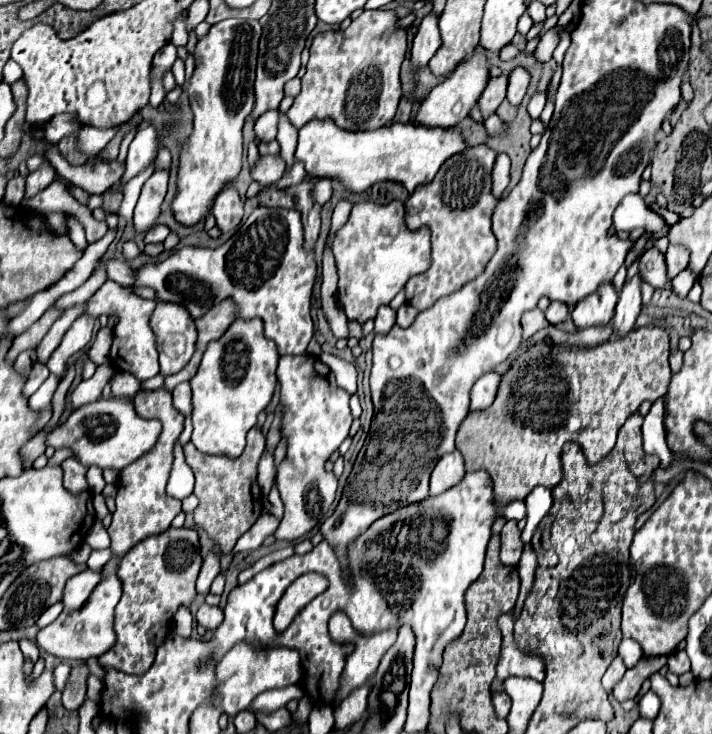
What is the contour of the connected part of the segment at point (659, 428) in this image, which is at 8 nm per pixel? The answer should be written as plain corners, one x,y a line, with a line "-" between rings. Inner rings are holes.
660,398
652,404
650,412
644,418
642,434
644,434
644,452
658,456
664,468
670,466
672,454
668,448
666,430
664,430
664,398

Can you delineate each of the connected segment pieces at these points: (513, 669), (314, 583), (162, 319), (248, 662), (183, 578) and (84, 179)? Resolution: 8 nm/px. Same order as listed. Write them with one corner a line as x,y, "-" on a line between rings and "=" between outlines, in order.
516,613
503,614
498,619
502,633
502,658
496,667
496,677
500,680
508,676
528,676
538,682
544,680
544,664
538,656
522,654
513,637
=
312,572
300,576
296,582
292,582
277,604
273,619
275,630
278,632
286,630
288,624
294,620
294,616
320,592
324,592
328,586
328,580
324,576
318,573
312,574
=
158,302
150,324
152,324
152,330
156,332
156,344
160,352
160,374
170,376
180,372
192,358
194,346
196,346
196,324
192,316
188,316
188,312
184,312
184,308
180,308
178,304
=
238,644
218,662
216,676
218,676
220,692
224,698
224,704
220,704
220,712
224,710
228,716
236,716
240,710
246,710
250,706
252,698
256,694
260,694
262,690
298,684
302,678
302,664
300,664
300,654
290,648
274,648
274,650
254,652
252,648
248,648
248,644
=
168,528
168,532
162,532
160,536
148,536
124,556
120,562
120,580
124,592
114,612
114,630
118,640
106,654
98,658
102,668
118,668
122,672
136,674
146,672
152,666
156,648
168,634
176,608
180,604
188,606
196,596
194,584
200,566
202,558
198,534
192,528
=
50,146
46,150
46,156
62,178
66,178
70,184
86,190
88,194
106,192
110,186
114,186
120,180
122,172
124,172
124,166
118,162
96,162
96,164
88,162
82,166
70,166
60,156
56,146

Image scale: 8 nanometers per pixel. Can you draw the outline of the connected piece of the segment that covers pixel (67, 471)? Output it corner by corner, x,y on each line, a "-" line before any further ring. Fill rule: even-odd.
70,456
70,458
66,458
62,462
62,470
64,470
64,488
68,488
74,494
78,494
78,492
88,488
86,478
84,478
86,468
74,456

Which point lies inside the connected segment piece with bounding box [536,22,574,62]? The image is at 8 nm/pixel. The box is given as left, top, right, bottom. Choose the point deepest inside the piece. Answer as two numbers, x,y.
549,41

